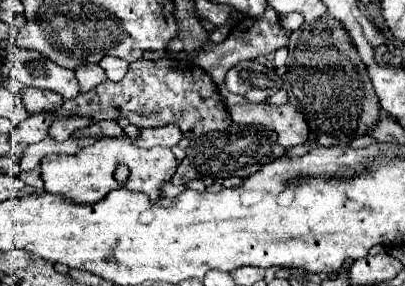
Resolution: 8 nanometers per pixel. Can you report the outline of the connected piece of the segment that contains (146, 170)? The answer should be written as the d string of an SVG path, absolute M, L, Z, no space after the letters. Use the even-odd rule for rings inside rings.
M124 135L124 137L114 137L114 139L100 139L90 147L84 147L82 151L74 155L48 155L42 159L40 169L42 169L42 181L44 189L52 195L66 197L78 205L92 205L102 201L110 191L124 187L130 191L146 193L150 201L156 201L162 197L162 185L170 181L178 167L178 161L174 153L166 147L156 147L156 149L142 149L134 145L134 141ZM124 163L130 169L130 175L124 183L120 183L114 173L116 167Z

